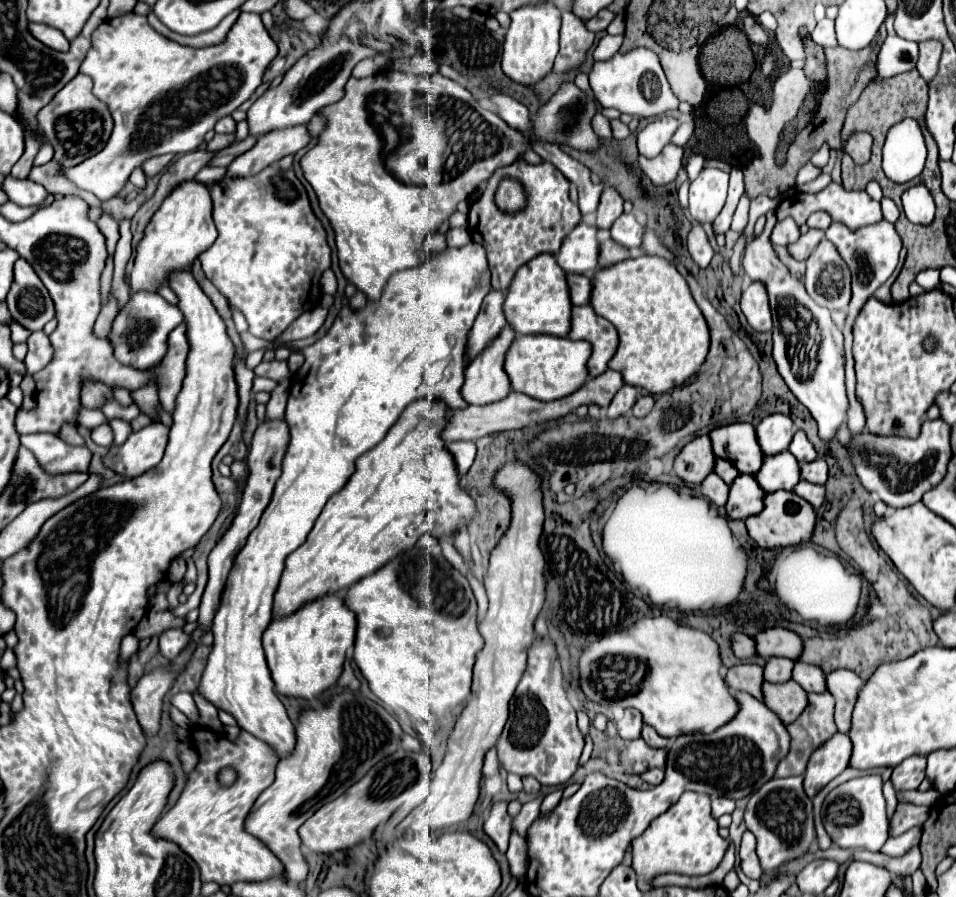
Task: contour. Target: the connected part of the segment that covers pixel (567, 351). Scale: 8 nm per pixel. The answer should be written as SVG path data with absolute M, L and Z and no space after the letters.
M518 336L510 346L504 362L504 370L510 376L512 390L528 394L536 400L558 400L564 398L588 378L588 356L592 346L586 340L570 340L560 336Z

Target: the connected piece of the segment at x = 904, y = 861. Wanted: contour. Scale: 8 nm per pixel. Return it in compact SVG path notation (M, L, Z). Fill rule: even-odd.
M914 846L905 855L899 858L890 857L883 853L864 853L866 855L858 855L854 852L854 860L863 860L871 862L877 866L886 868L893 877L898 875L910 876L920 866L921 863L921 852L919 846Z

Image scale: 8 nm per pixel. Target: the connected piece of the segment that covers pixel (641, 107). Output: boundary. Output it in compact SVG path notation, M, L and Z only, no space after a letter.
M634 48L626 54L616 52L610 60L594 62L590 70L590 88L602 108L616 108L638 118L650 118L678 108L678 98L672 94L660 60L650 48Z

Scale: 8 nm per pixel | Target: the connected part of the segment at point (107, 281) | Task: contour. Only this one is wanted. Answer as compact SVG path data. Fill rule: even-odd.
M109 255L106 260L105 269L101 276L101 296L102 296L102 305L106 304L108 301L108 294L111 289L111 284L113 280L113 255Z

